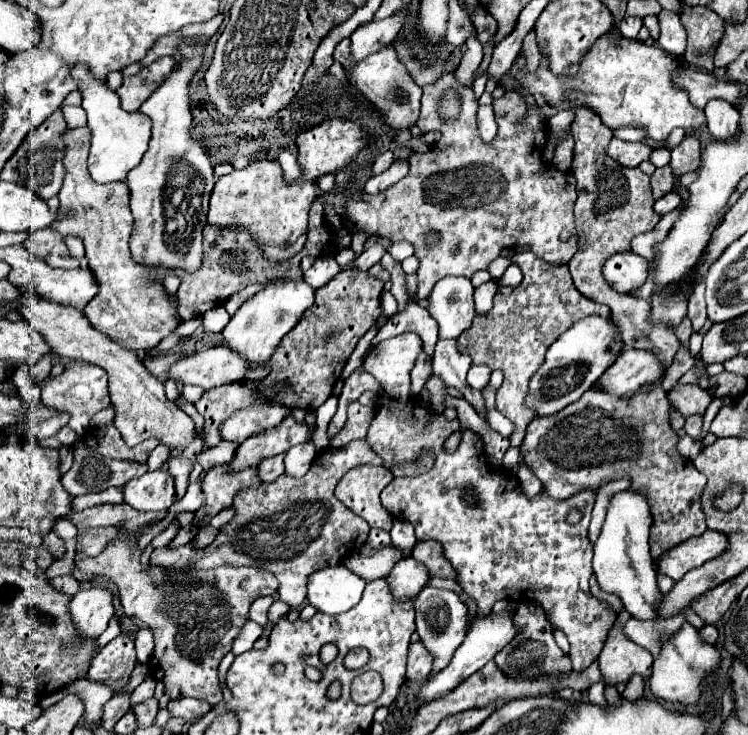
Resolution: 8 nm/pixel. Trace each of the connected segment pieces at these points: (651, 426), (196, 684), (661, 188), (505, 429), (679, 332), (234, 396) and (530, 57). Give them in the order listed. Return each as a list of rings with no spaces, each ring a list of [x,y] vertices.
[[[657,382],[649,392],[639,392],[631,398],[609,394],[599,384],[595,384],[593,390],[589,390],[589,394],[583,394],[577,402],[573,402],[573,406],[567,406],[565,410],[553,416],[545,416],[531,422],[525,430],[521,456],[529,470],[541,480],[543,494],[549,494],[551,498],[557,500],[567,500],[581,490],[595,492],[607,482],[629,478],[631,480],[629,490],[643,494],[651,506],[653,526],[649,542],[657,566],[659,558],[665,552],[693,536],[701,536],[707,530],[705,512],[701,510],[701,494],[707,484],[707,478],[693,466],[689,458],[679,454],[677,440],[679,436],[669,424],[669,400],[661,382]]]
[[[113,540],[99,556],[75,556],[81,572],[95,572],[111,578],[119,588],[121,606],[127,618],[139,628],[149,628],[155,636],[155,650],[149,658],[149,672],[165,684],[165,694],[173,698],[193,696],[215,706],[223,694],[217,678],[217,664],[231,650],[231,642],[243,626],[255,598],[275,594],[277,580],[265,568],[221,566],[209,572],[163,572],[157,566],[143,568],[135,540]]]
[[[669,166],[657,168],[653,172],[653,176],[651,176],[651,190],[653,190],[653,198],[655,200],[673,190],[673,172],[671,172]]]
[[[489,410],[487,412],[487,421],[492,429],[505,436],[509,436],[514,431],[513,422],[498,410]]]
[[[686,316],[678,326],[673,328],[673,331],[680,343],[688,349],[689,339],[693,332],[689,318]]]
[[[339,272],[333,280],[329,280],[325,286],[315,290],[315,302],[309,310],[305,310],[303,318],[299,320],[299,324],[285,334],[285,338],[281,338],[277,350],[273,352],[273,358],[269,358],[269,362],[265,364],[255,364],[255,368],[259,366],[269,366],[269,374],[261,380],[241,380],[241,382],[233,382],[233,384],[225,384],[219,388],[211,388],[203,394],[201,400],[195,402],[197,412],[205,418],[205,434],[207,434],[207,444],[209,446],[217,446],[217,442],[221,442],[221,434],[219,428],[225,420],[229,420],[237,410],[249,408],[253,404],[283,404],[287,408],[307,408],[307,410],[315,410],[319,408],[333,390],[333,384],[339,380],[343,366],[347,364],[351,352],[355,350],[355,344],[359,342],[359,338],[363,338],[363,334],[375,326],[377,318],[381,316],[379,310],[379,302],[381,302],[381,290],[383,290],[383,282],[369,278],[367,272]]]
[[[534,29],[531,30],[524,38],[522,52],[526,56],[526,73],[534,73],[538,68],[542,58],[542,55],[537,46],[536,32]]]

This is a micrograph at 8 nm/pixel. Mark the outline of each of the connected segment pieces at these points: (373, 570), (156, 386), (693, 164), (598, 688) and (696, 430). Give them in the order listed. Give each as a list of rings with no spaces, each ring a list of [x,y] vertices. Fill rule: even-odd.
[[[365,544],[357,552],[349,554],[349,558],[345,558],[343,564],[355,574],[361,574],[369,582],[369,580],[385,578],[397,560],[401,560],[401,552],[395,550],[391,544],[385,546],[381,554],[375,554],[375,550]]]
[[[23,292],[19,302],[23,316],[27,322],[41,332],[41,336],[47,340],[51,350],[59,356],[67,356],[73,360],[83,360],[89,364],[97,364],[107,370],[109,380],[115,384],[109,384],[109,394],[115,410],[115,428],[121,432],[123,440],[129,446],[137,446],[143,440],[157,438],[159,444],[167,446],[169,450],[175,448],[187,448],[195,440],[195,424],[193,420],[181,412],[173,402],[167,400],[163,384],[143,366],[143,362],[137,358],[133,350],[125,350],[123,346],[117,346],[109,342],[101,332],[97,332],[87,318],[83,316],[81,310],[71,308],[71,306],[61,306],[53,304],[47,300],[41,300],[33,292]]]
[[[685,136],[683,142],[671,150],[671,162],[669,166],[677,176],[683,176],[685,172],[691,172],[701,166],[701,148],[697,138]]]
[[[602,682],[595,683],[589,687],[588,700],[592,704],[597,704],[598,706],[607,706],[607,700],[604,695],[604,684]]]
[[[693,414],[685,420],[685,430],[691,438],[699,438],[701,436],[701,428],[703,428],[703,416],[701,414]]]

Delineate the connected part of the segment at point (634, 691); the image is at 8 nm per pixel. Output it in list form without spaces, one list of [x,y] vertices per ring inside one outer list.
[[[639,676],[629,678],[623,696],[625,696],[627,700],[637,700],[637,698],[641,698],[641,696],[643,696],[643,680],[641,680]]]

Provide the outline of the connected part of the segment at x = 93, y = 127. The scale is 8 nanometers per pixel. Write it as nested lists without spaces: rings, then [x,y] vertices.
[[[85,66],[73,68],[73,78],[79,80],[79,90],[83,94],[83,106],[87,112],[87,126],[91,130],[91,150],[89,150],[89,174],[99,184],[127,182],[129,170],[133,170],[143,154],[147,152],[151,120],[141,112],[125,112],[119,106],[119,96],[107,88],[105,82],[91,78]]]

